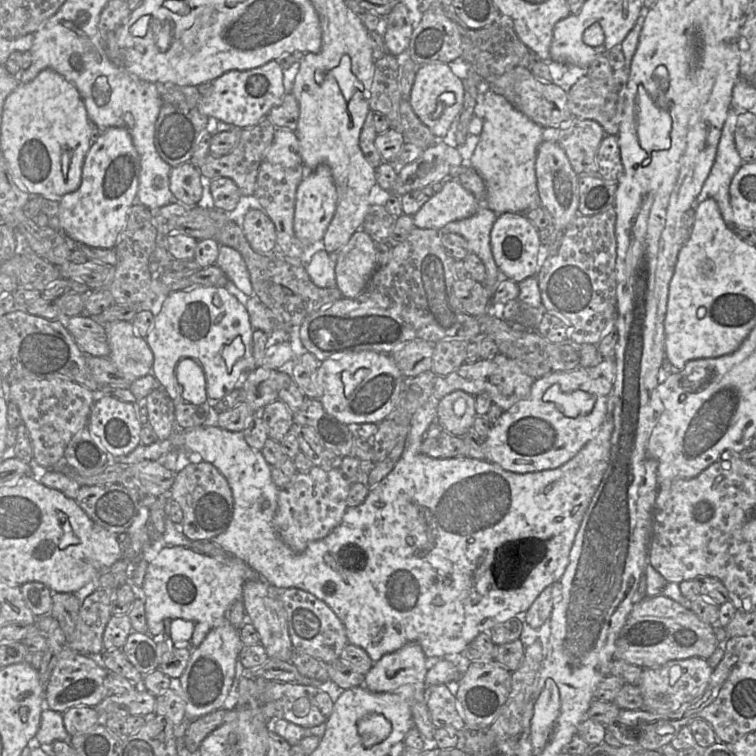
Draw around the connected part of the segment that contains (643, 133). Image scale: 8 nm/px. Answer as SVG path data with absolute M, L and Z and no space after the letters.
M643 85L638 86L638 139L648 153L671 147L672 118L668 111L658 107Z

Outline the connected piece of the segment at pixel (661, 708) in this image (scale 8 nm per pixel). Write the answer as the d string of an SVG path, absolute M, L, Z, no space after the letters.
M705 659L674 660L657 668L643 669L637 684L643 696L644 709L657 714L670 714L683 704L691 703L705 693L714 668Z

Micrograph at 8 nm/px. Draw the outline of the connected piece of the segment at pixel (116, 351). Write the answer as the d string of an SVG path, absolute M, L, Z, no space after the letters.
M109 322L103 325L110 353L108 359L131 384L152 375L153 353L145 339L139 337L130 322Z

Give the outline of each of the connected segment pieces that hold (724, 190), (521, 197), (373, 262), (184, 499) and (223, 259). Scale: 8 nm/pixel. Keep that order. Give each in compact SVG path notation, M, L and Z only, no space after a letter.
M731 108L722 130L715 163L704 183L701 193L693 202L692 209L708 198L713 198L720 209L722 217L729 227L735 227L733 209L730 200L730 184L736 172L745 163L736 148L735 130L738 113Z
M489 89L485 93L478 92L474 115L483 120L479 141L469 159L469 166L474 168L483 178L486 185L485 206L498 215L504 213L526 214L541 207L537 186L536 160L543 138L543 127L517 110L504 96Z
M359 229L336 253L337 288L342 297L357 298L378 268L375 243L363 229Z
M191 463L176 475L169 498L178 503L182 512L183 534L191 541L211 540L228 528L233 516L233 497L225 477L212 464Z
M221 245L216 266L241 292L248 297L254 296L249 272L242 256L233 248Z

